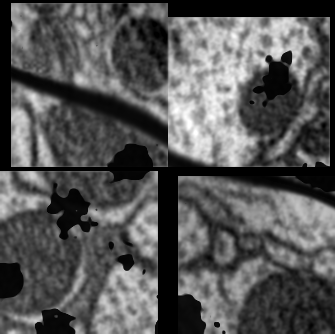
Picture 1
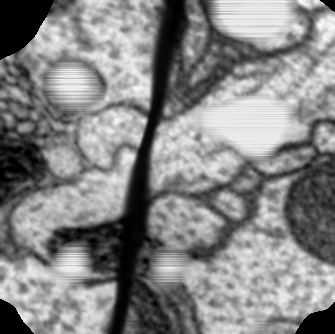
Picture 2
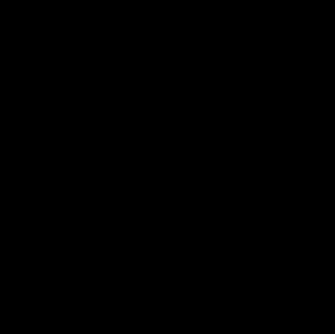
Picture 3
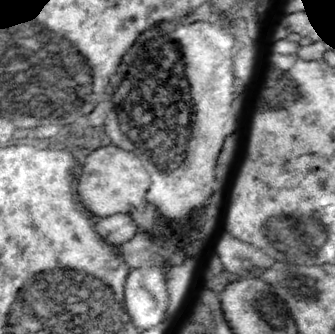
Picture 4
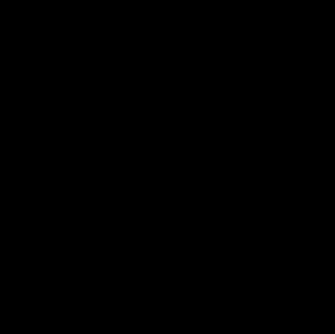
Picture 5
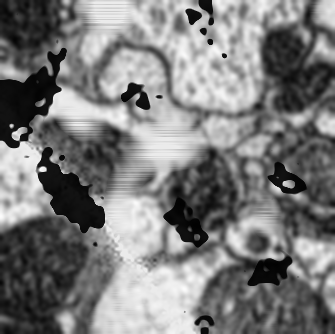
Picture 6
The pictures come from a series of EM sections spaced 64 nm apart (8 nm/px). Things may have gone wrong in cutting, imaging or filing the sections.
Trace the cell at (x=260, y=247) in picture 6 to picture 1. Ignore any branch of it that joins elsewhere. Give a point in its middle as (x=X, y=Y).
(x=283, y=255)

